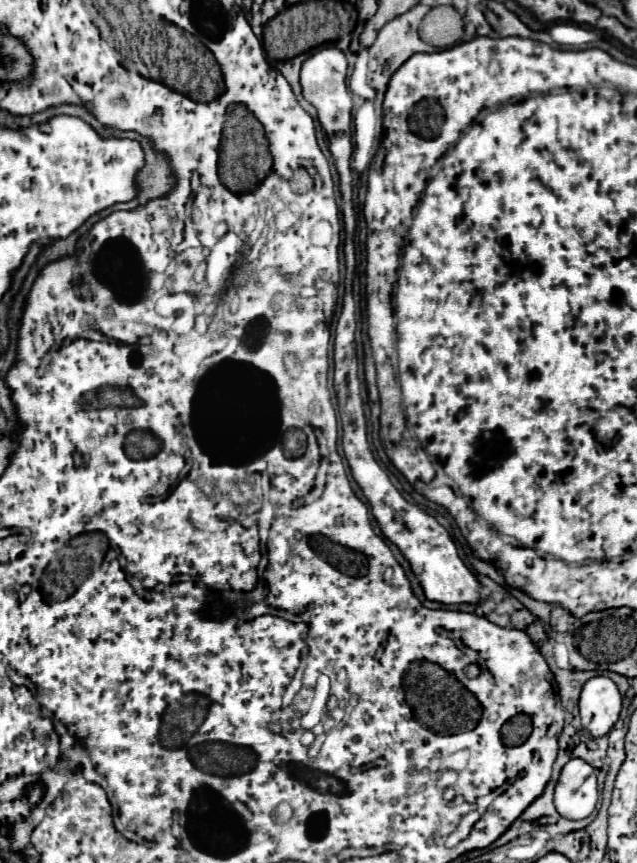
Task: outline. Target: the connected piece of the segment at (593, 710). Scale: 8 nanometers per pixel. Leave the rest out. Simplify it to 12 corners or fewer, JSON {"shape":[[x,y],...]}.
{"shape":[[611,678],[585,682],[583,728],[605,736],[619,720],[621,694]]}

